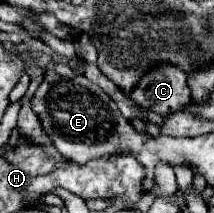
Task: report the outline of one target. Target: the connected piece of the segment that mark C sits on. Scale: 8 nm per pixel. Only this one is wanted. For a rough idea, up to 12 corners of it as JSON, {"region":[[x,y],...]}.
{"region":[[157,66],[129,98],[147,112],[169,116],[189,106],[187,76]]}

